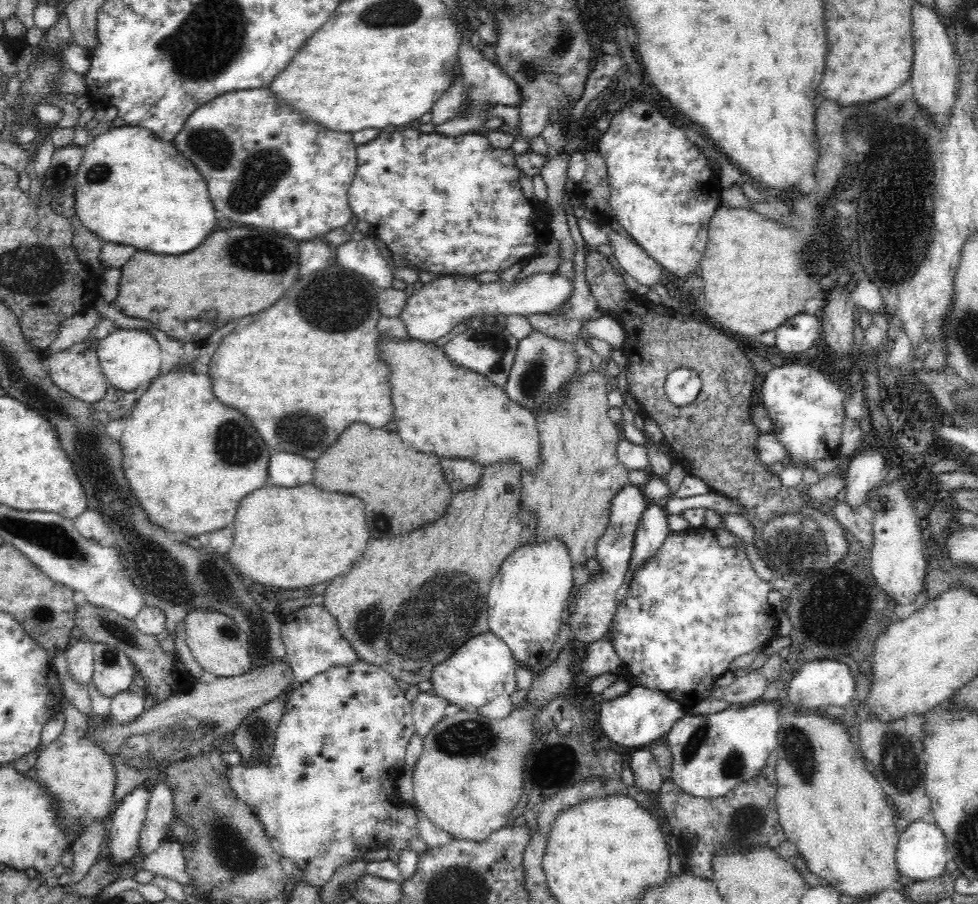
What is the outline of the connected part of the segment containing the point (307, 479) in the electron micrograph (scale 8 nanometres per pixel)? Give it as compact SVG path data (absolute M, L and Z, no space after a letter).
M288 452L271 454L267 482L269 486L294 488L310 484L314 478L314 462Z

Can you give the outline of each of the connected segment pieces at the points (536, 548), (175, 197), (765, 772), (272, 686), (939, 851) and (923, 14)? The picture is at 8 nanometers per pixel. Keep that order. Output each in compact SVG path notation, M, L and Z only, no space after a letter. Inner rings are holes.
M553 536L542 543L530 541L518 547L506 558L498 574L492 579L486 600L489 631L509 646L518 665L535 671L552 652L562 626L562 615L566 612L566 602L570 598L572 572L569 550L561 539Z
M107 128L83 147L83 159L75 176L75 214L101 240L115 245L136 246L156 254L184 254L198 248L216 226L216 210L210 202L204 178L194 164L174 150L173 141L161 140L147 128Z
M767 765L754 778L735 786L720 798L698 798L686 794L673 781L663 782L656 797L672 831L666 837L670 854L680 859L684 872L710 881L714 880L712 852L716 848L726 848L728 844L736 844L738 848L768 847L780 858L790 861L798 853L779 822L778 806L775 805L778 785L775 769Z
M267 660L261 667L246 674L217 678L211 683L195 682L186 691L172 694L144 710L136 720L128 724L116 724L110 716L104 722L98 717L90 717L88 734L110 756L115 768L111 811L138 784L151 784L161 779L163 770L171 763L200 754L219 736L224 737L234 731L250 710L265 705L270 699L293 687L293 674L288 660Z
M931 819L916 820L906 828L905 832L901 832L895 855L900 875L912 883L952 874L947 871L950 856L945 835Z
M916 2L912 8L912 30L914 30L914 62L910 72L912 94L914 100L931 116L938 128L947 126L947 119L954 108L954 99L957 97L958 66L954 60L954 53L950 38L946 34L947 26L940 22L938 13L928 10Z

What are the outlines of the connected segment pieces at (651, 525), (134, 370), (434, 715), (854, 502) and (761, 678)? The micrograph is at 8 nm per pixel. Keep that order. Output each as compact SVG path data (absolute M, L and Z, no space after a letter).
M649 503L641 514L642 518L638 523L633 540L633 552L629 560L628 574L626 574L626 582L631 582L631 577L651 559L662 546L665 538L671 532L666 521L666 510L657 503Z
M119 328L96 345L99 366L109 385L120 391L134 391L140 384L148 387L157 378L161 366L161 348L147 330L123 330Z
M432 691L419 693L411 702L415 734L424 738L443 719L446 706L446 699L434 695Z
M866 444L866 452L860 451L852 457L844 466L844 488L846 505L852 508L860 508L866 497L882 481L885 458L878 450L869 449Z
M762 670L750 671L743 676L735 677L733 682L716 686L712 697L706 699L726 700L730 705L746 705L750 702L761 700L766 690L766 677Z

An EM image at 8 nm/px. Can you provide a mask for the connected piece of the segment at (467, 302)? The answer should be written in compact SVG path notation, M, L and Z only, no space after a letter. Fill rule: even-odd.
M557 272L534 274L518 281L496 281L492 284L480 284L470 277L451 277L445 275L425 284L420 292L407 299L402 309L401 318L410 333L410 337L419 342L435 342L442 338L446 332L458 326L462 320L470 316L486 316L486 314L518 314L532 316L532 314L552 313L560 309L562 302L570 297L573 283Z

